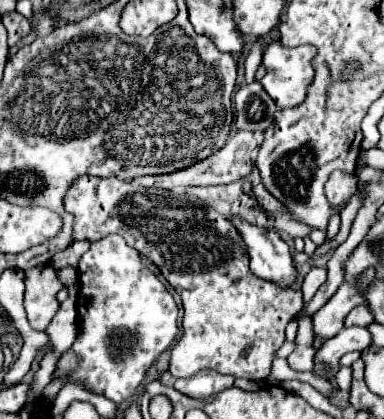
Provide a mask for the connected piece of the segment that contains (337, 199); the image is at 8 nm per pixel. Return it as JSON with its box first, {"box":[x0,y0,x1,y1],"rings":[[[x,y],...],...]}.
{"box":[326,171,356,205],"rings":[[[334,171],[326,183],[326,197],[332,205],[342,205],[356,193],[356,173],[346,175]]]}

